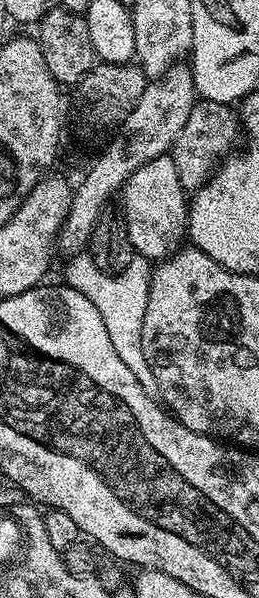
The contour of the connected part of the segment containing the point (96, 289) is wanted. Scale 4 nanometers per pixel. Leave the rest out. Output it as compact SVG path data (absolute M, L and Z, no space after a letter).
M87 252L76 253L70 260L72 262L67 266L66 285L81 292L81 296L93 300L93 308L97 308L97 312L101 312L101 320L105 320L105 332L109 332L109 340L117 356L121 356L123 363L129 364L129 372L137 376L137 384L141 384L147 394L158 395L153 368L149 368L149 360L145 360L145 352L141 348L141 328L145 320L145 308L149 304L152 259L136 256L129 260L124 270L118 272L104 270Z

